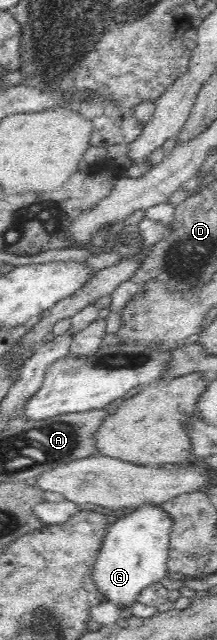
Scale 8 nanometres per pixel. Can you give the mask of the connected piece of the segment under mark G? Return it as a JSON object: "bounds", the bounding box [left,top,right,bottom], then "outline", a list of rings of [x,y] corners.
{"bounds":[93,504,173,609],"outline":[[[144,504],[133,509],[133,513],[125,515],[123,519],[117,519],[116,523],[110,525],[102,543],[99,559],[93,569],[93,582],[97,590],[105,596],[106,601],[119,605],[121,609],[127,605],[136,603],[143,589],[155,584],[165,578],[168,572],[169,547],[173,520],[161,505]]]}

